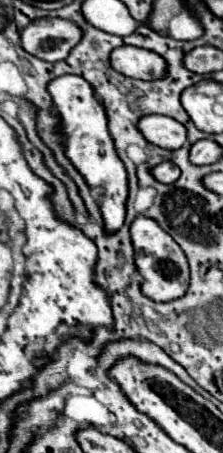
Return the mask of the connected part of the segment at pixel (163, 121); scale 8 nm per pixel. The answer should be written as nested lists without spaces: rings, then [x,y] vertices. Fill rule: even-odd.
[[[158,114],[144,116],[140,118],[138,128],[148,142],[166,150],[178,150],[188,140],[186,126],[182,126],[178,120],[170,116],[158,116]]]

